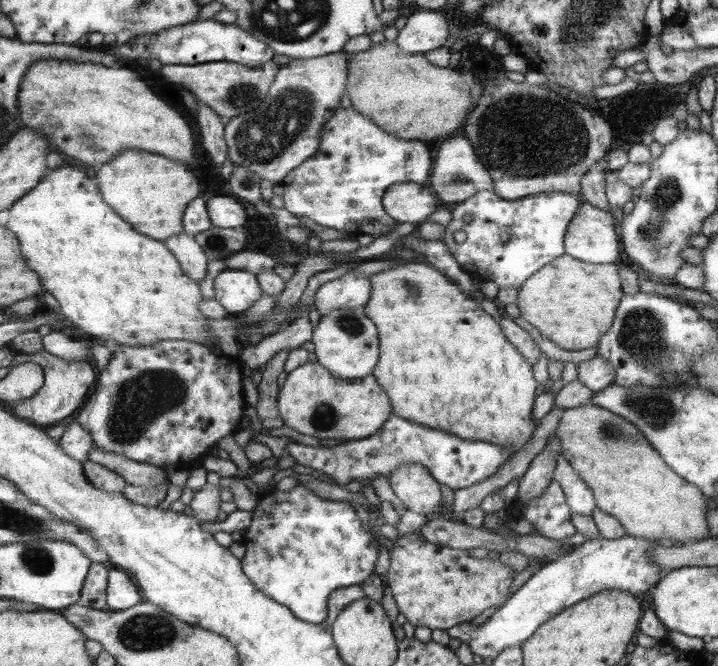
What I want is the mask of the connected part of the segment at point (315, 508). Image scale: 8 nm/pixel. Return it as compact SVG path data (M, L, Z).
M298 480L298 485L292 490L274 490L268 494L259 496L258 504L256 508L251 510L252 522L244 529L244 534L241 542L246 546L246 553L243 560L243 570L247 577L251 579L255 586L264 594L270 595L278 603L283 603L284 606L289 607L300 619L304 619L304 622L309 622L315 625L322 626L327 617L327 598L332 590L337 588L354 586L354 584L362 584L372 572L374 572L374 564L376 564L376 558L378 558L378 541L374 538L374 534L366 532L354 506L348 504L348 502L334 502L334 500L325 500L320 498L316 492L306 488L301 481Z

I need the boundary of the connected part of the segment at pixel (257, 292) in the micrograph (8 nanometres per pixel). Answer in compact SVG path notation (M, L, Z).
M224 269L214 280L215 299L231 314L243 313L263 294L258 275L245 270Z

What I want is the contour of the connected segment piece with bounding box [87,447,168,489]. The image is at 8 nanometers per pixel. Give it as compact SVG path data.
M94 447L89 452L88 461L107 466L116 474L123 475L127 485L142 487L142 489L156 489L168 480L168 474L160 466L136 462L115 452L108 452Z

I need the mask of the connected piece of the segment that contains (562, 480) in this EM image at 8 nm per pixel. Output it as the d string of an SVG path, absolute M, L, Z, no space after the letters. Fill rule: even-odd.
M557 454L557 467L555 468L553 480L558 481L560 487L563 488L572 512L591 516L592 511L597 507L592 490L562 454Z

